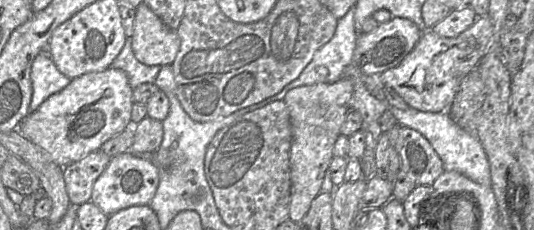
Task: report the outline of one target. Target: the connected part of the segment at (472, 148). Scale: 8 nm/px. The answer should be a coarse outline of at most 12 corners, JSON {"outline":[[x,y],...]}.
{"outline":[[389,110],[431,143],[445,170],[491,186],[483,146],[447,111]]}

